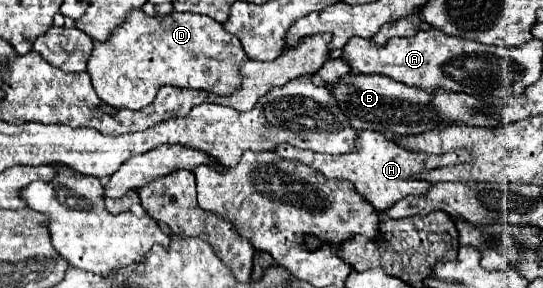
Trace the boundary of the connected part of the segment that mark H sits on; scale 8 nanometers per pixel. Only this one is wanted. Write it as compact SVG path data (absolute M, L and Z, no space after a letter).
M359 131L359 147L357 147L357 151L353 151L349 155L323 155L323 153L315 153L315 151L295 149L293 145L287 145L287 143L279 145L275 153L283 159L295 159L299 163L305 163L305 165L321 171L329 179L351 181L355 191L363 199L367 199L367 203L371 203L377 213L387 211L389 207L393 207L397 201L401 201L407 195L421 195L421 197L427 195L427 189L431 187L431 183L415 179L413 175L425 173L425 171L431 171L437 167L471 161L471 151L457 149L447 155L429 155L429 153L419 153L419 151L407 151L407 149L399 147L395 141L389 141L381 133L375 133L375 131Z

